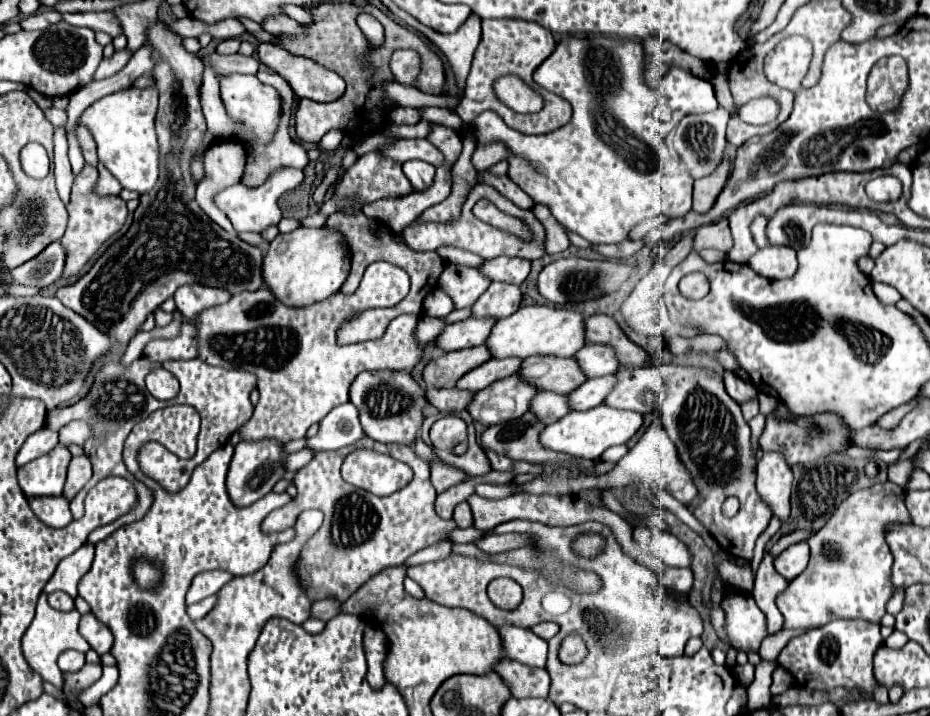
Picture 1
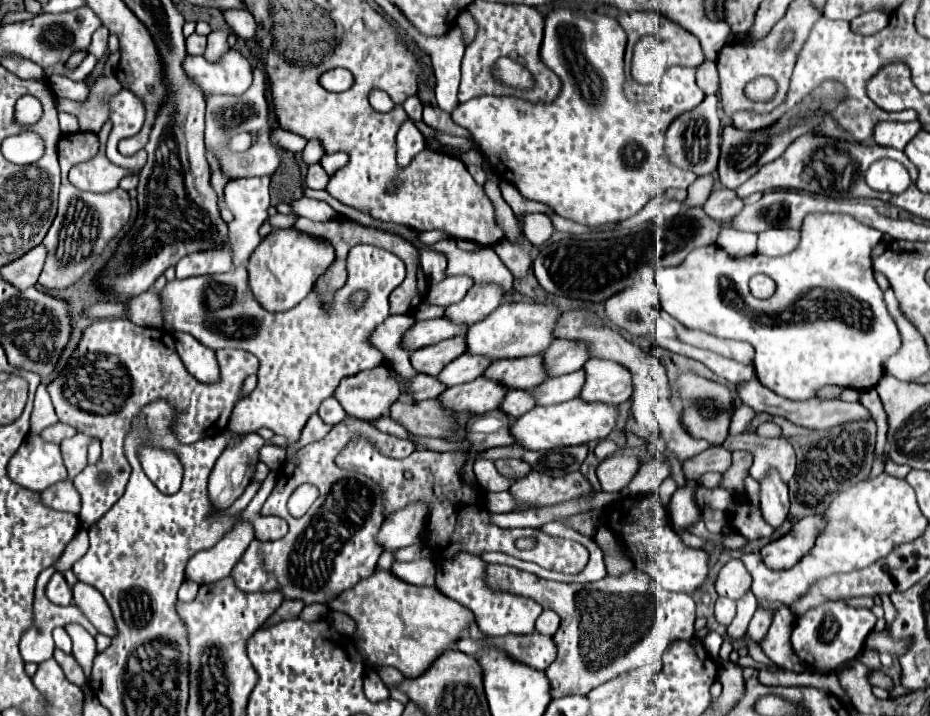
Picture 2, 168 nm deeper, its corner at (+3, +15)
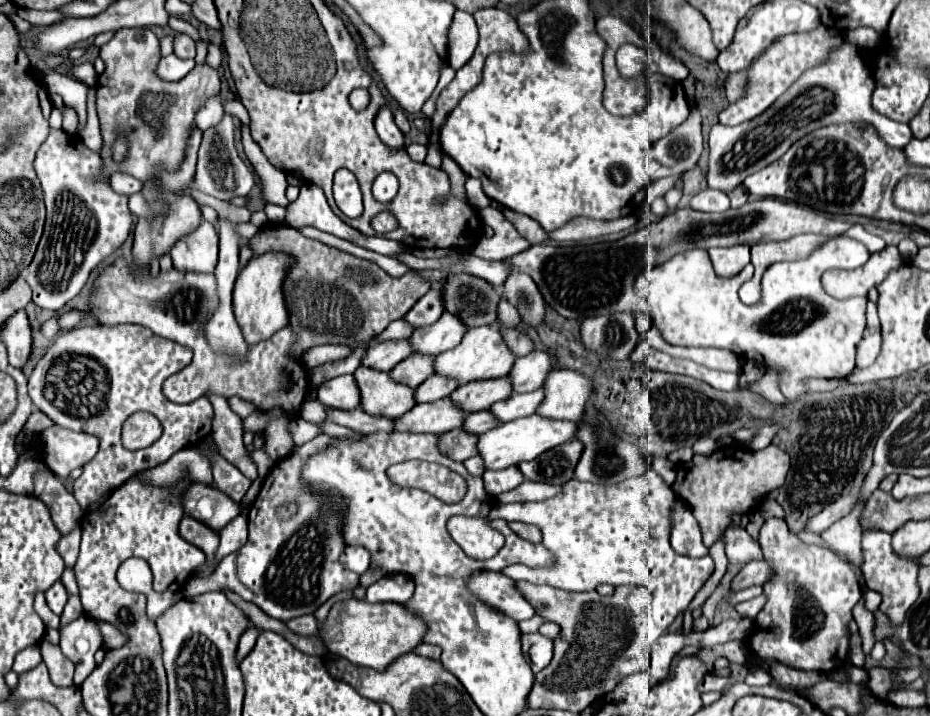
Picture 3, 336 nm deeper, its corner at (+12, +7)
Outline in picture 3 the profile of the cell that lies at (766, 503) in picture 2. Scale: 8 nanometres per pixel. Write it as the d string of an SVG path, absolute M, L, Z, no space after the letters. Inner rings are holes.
M767 517L759 543L763 557L773 567L773 577L763 585L767 605L759 613L749 649L761 659L781 661L803 671L831 671L847 661L851 609L861 599L855 573L831 551L805 545L797 535L787 531L781 517Z

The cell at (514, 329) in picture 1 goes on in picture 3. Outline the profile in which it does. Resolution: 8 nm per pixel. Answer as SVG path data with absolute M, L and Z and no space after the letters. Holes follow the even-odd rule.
M495 325L471 327L455 349L451 349L447 353L439 353L435 357L435 373L453 377L459 383L469 383L469 381L477 381L477 379L495 379L495 377L509 375L515 359L517 359L515 353L507 347L505 339L501 337L501 333Z

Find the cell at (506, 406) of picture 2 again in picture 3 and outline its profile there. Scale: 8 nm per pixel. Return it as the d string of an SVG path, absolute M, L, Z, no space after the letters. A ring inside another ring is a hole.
M487 409L487 411L469 413L467 419L465 419L463 429L469 431L469 433L475 433L475 435L481 435L481 433L493 429L495 425L499 425L499 421L497 421L497 417L493 417L493 413Z

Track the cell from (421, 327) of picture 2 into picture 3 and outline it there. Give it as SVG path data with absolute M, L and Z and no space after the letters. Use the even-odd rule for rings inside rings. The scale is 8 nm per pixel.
M409 339L381 341L369 349L369 353L363 359L363 365L379 371L391 371L399 361L403 361L409 355L413 355Z

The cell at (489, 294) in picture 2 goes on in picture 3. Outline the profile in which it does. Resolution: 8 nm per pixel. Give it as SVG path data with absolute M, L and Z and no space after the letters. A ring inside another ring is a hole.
M445 311L443 317L439 317L439 321L435 321L433 325L415 329L411 335L411 345L413 345L415 353L439 355L439 353L459 345L459 341L463 339L465 333L467 333L467 327L459 319L459 315Z

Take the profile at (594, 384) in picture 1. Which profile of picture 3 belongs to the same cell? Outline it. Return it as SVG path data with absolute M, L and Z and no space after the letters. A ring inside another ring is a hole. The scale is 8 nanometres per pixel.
M537 389L531 393L513 393L509 399L497 401L495 405L491 405L491 411L495 413L495 417L501 423L521 419L521 417L529 417L537 411L543 397L545 397L543 389Z

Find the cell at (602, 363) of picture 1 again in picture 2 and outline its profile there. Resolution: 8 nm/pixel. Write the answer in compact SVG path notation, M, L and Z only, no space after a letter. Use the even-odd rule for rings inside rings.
M558 339L550 343L550 347L542 353L542 357L544 357L544 371L548 377L574 373L582 369L584 361L590 359L584 343L558 341Z

